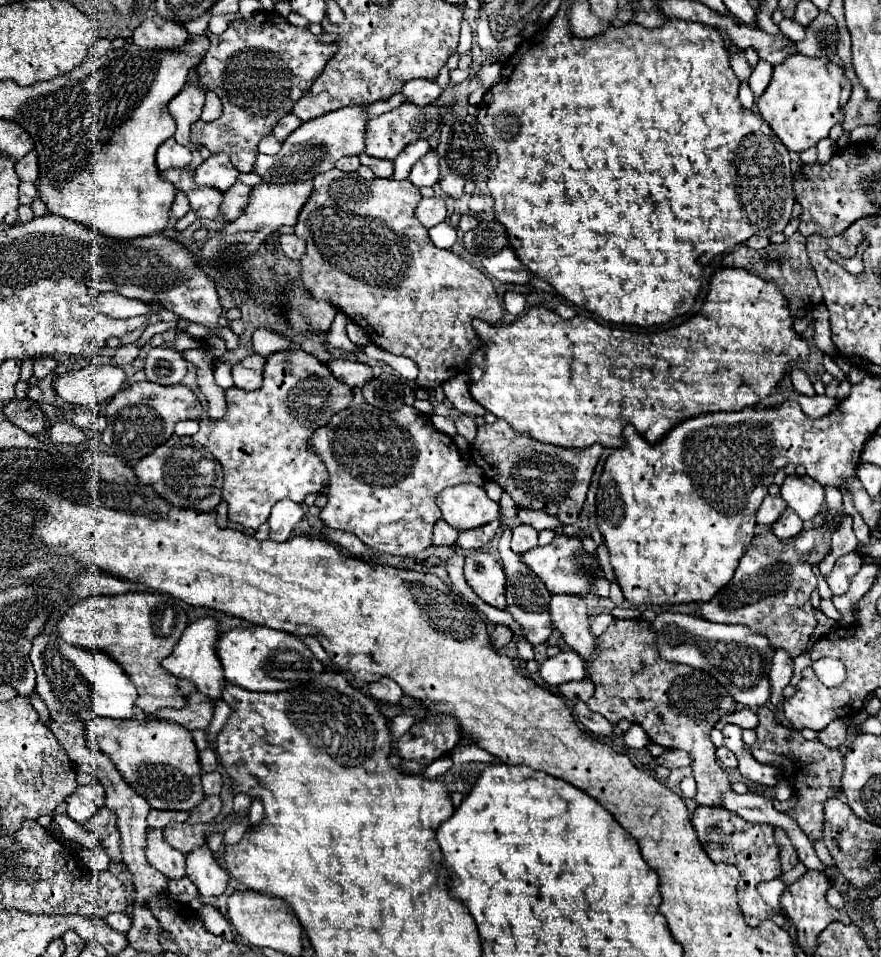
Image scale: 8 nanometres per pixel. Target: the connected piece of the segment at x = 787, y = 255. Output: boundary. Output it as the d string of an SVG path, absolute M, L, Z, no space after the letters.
M794 232L782 244L768 244L762 250L754 250L754 248L748 248L746 244L740 244L722 258L722 266L744 268L746 272L750 272L754 276L760 276L764 280L774 282L784 292L784 296L788 300L788 308L790 308L792 314L808 312L822 302L822 288L820 288L820 284L816 280L816 274L814 274L814 268L808 260L806 238L800 232Z

